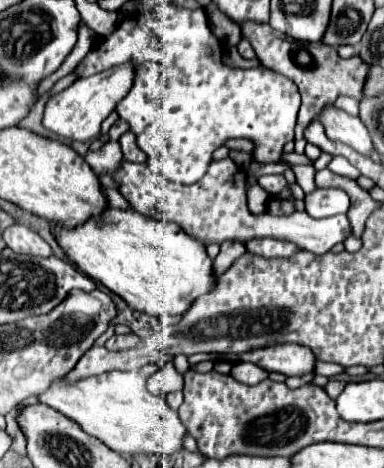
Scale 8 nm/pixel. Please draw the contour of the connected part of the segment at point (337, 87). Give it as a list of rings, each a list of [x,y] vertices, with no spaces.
[[[240,23],[242,29],[242,37],[250,41],[258,61],[288,77],[290,81],[296,83],[300,95],[302,95],[302,107],[298,113],[298,127],[296,127],[296,139],[302,139],[302,131],[308,127],[308,123],[312,119],[318,117],[318,111],[322,111],[324,105],[334,103],[336,97],[340,95],[350,95],[356,99],[362,99],[362,85],[366,81],[368,75],[368,67],[366,63],[362,63],[362,59],[352,57],[352,59],[342,59],[334,47],[326,47],[324,43],[304,43],[304,41],[296,41],[290,37],[280,37],[280,31],[274,31],[268,23]]]

